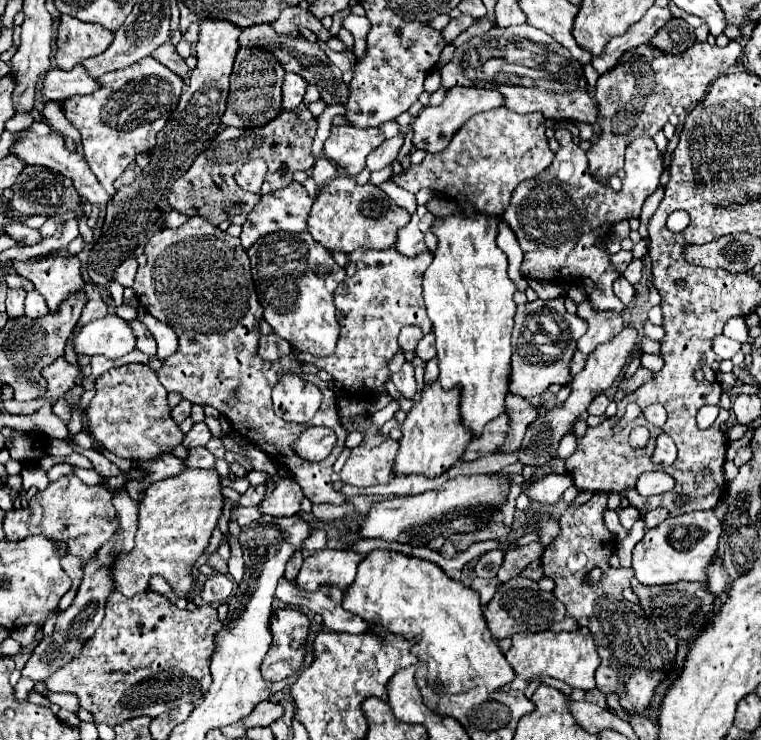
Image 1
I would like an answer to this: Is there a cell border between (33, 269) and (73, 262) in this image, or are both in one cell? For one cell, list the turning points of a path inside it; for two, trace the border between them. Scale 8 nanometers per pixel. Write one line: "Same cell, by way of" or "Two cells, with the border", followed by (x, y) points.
Same cell, by way of (46, 280), (66, 272)

